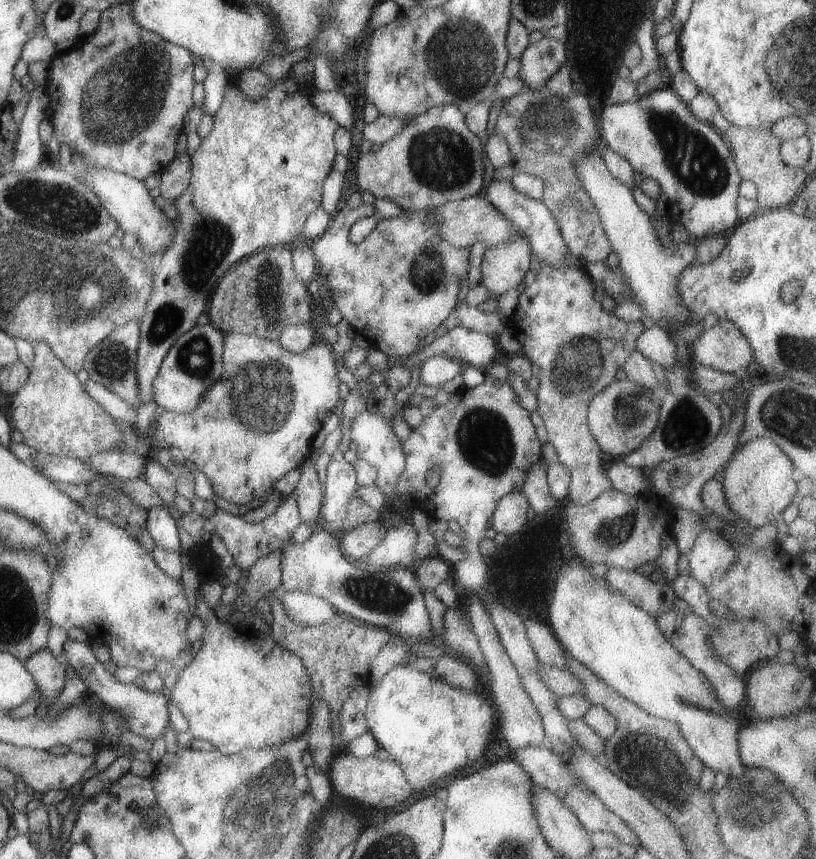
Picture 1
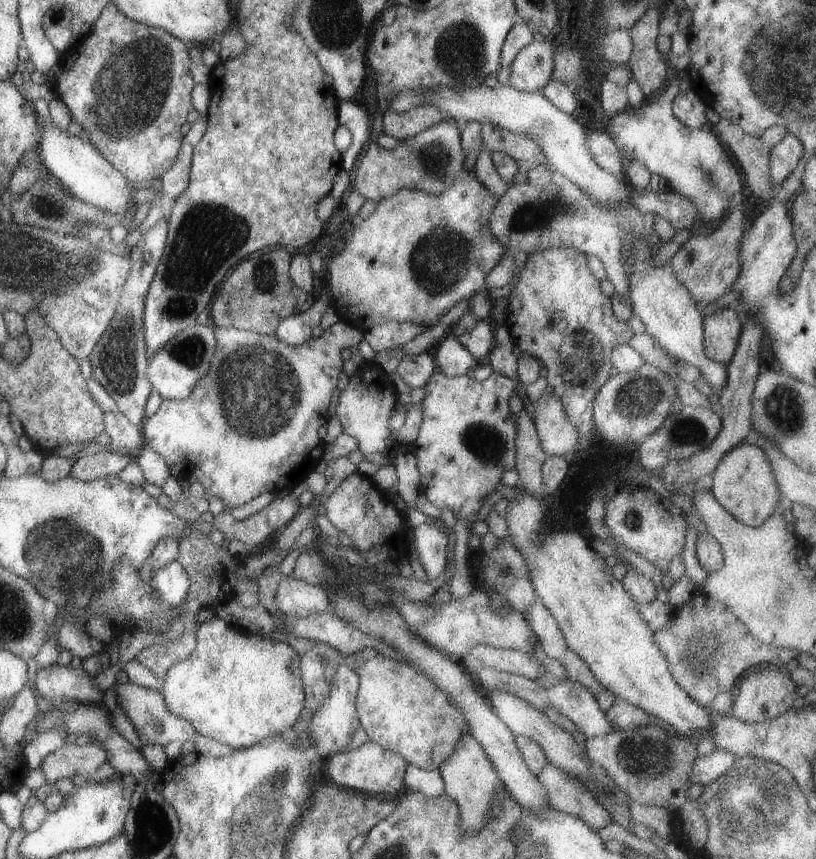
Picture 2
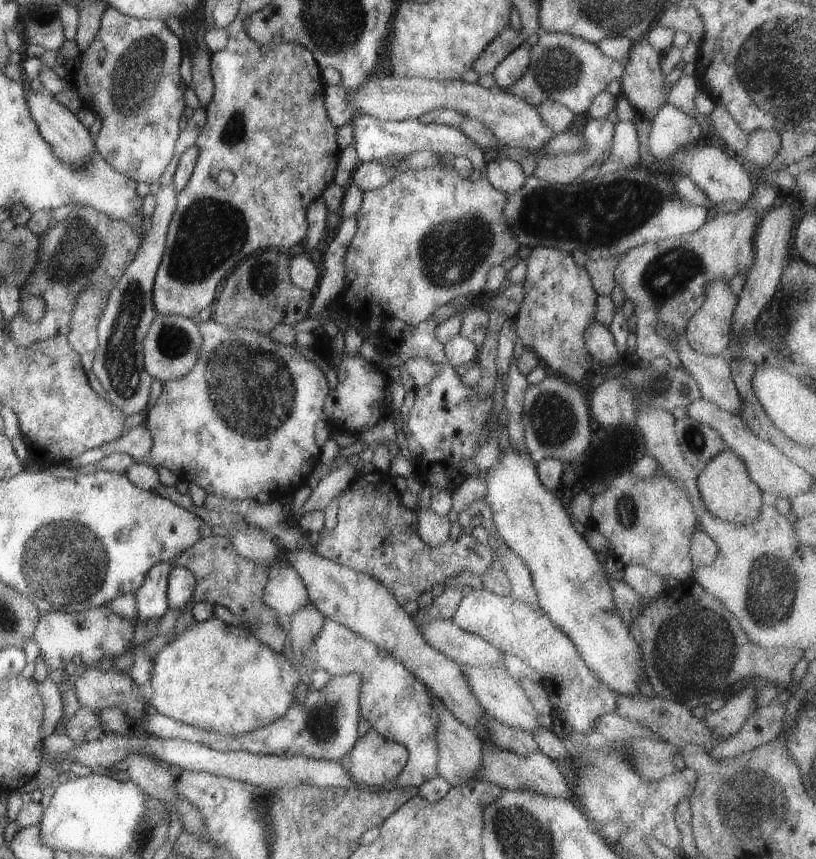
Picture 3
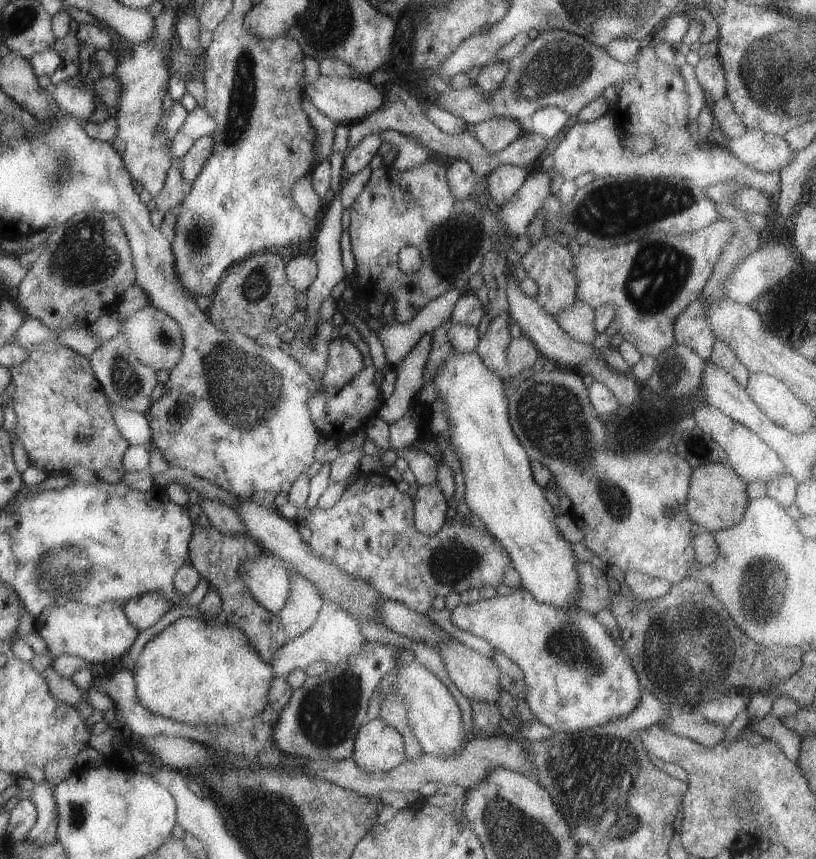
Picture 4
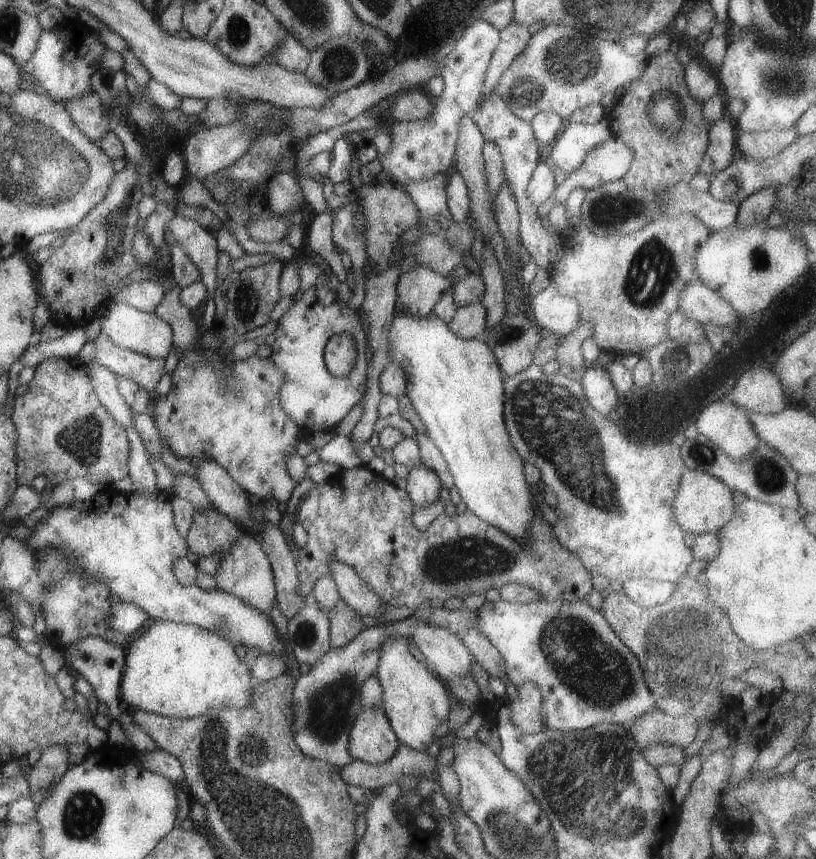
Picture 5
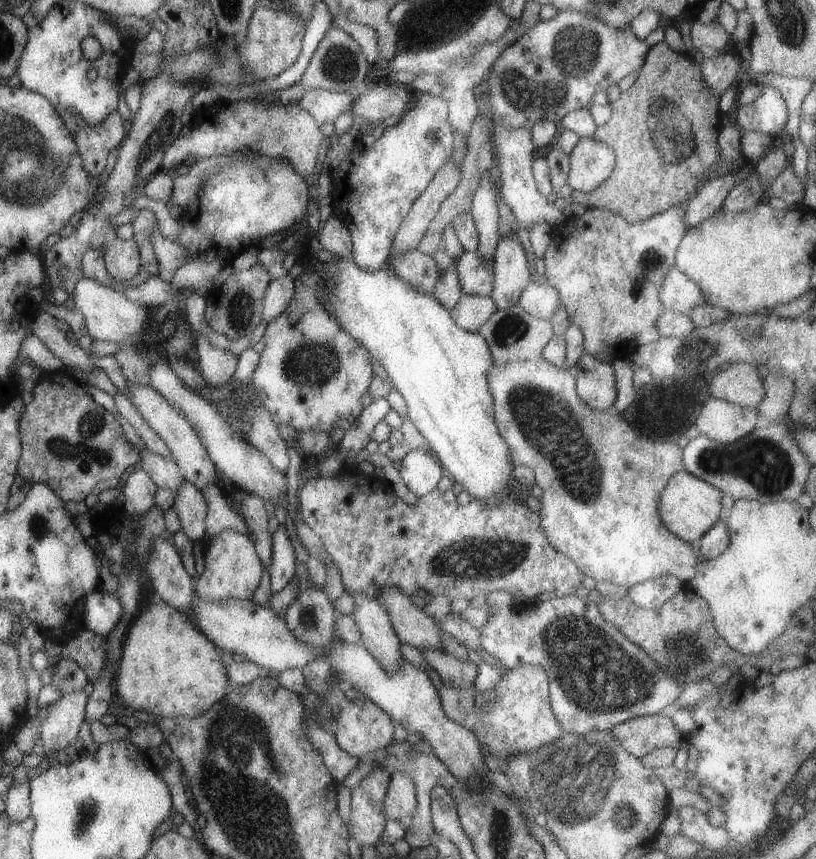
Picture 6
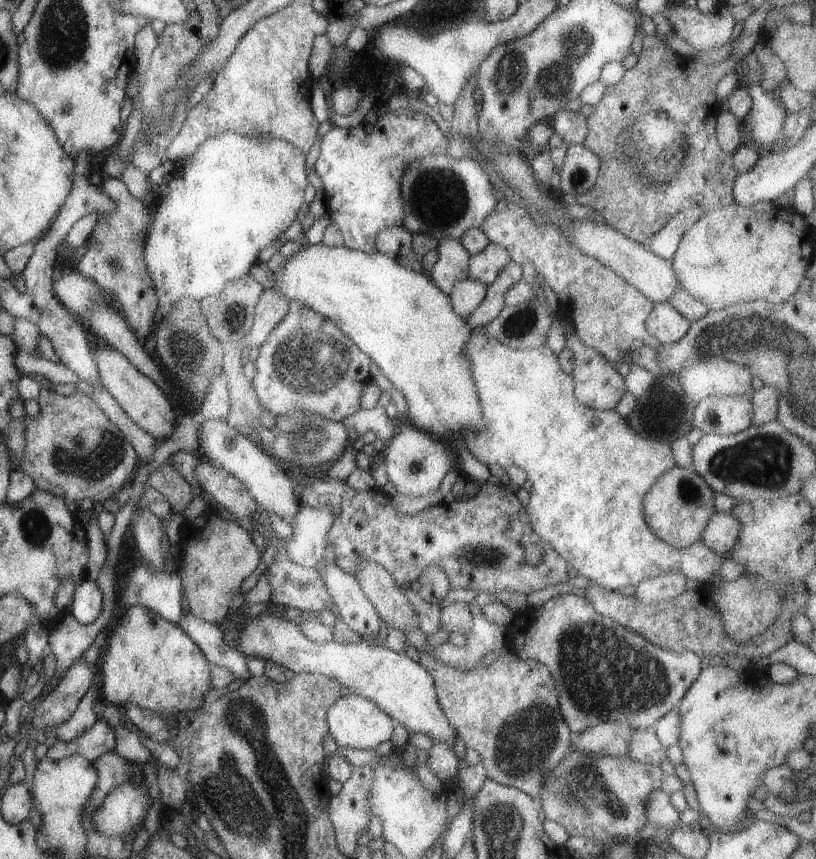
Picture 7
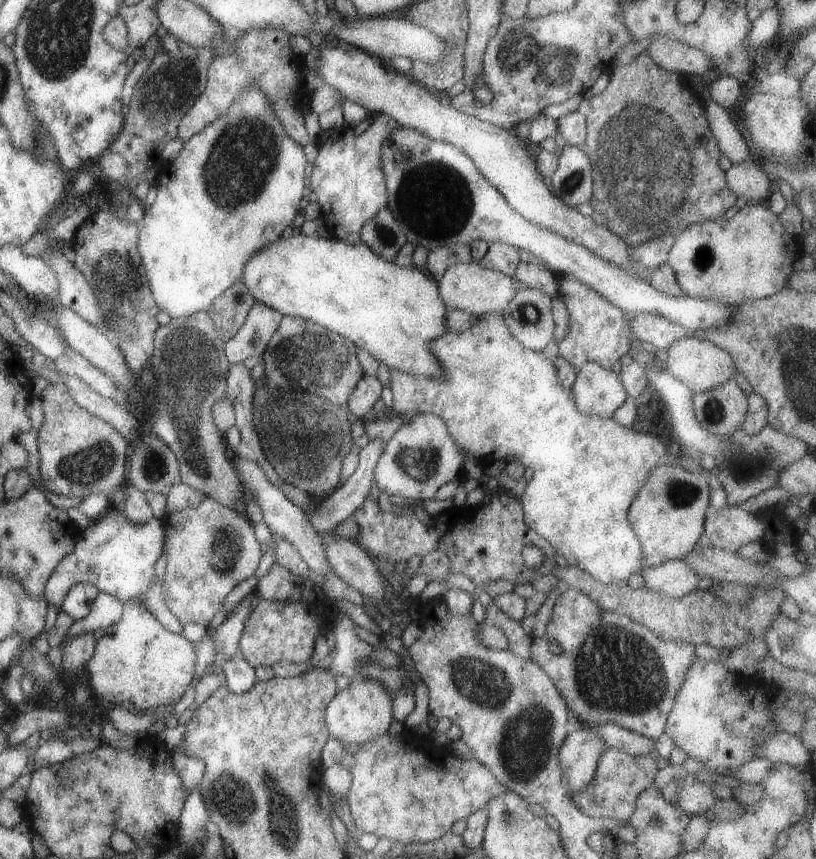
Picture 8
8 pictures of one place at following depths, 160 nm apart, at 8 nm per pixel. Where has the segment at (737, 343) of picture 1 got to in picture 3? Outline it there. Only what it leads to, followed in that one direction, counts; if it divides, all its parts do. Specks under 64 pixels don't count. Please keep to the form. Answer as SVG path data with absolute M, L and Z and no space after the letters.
M712 280L706 285L703 304L695 311L695 314L686 322L683 334L686 336L690 347L704 355L721 356L731 339L730 327L732 324L733 309L736 305L736 296L728 287L729 281Z

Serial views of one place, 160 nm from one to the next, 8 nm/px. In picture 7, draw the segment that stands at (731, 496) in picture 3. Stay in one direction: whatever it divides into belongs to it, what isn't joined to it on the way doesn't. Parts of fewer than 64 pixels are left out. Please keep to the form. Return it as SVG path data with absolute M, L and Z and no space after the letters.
M674 465L663 472L663 476L659 476L659 480L649 488L641 506L647 526L651 532L655 532L655 538L675 550L681 550L700 539L707 520L714 512L713 498L714 493L699 474L690 468Z

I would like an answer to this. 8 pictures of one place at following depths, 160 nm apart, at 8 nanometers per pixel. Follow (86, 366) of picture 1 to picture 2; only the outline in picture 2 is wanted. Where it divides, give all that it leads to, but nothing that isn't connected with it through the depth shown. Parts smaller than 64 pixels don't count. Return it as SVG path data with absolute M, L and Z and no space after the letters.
M162 217L144 234L140 234L139 240L130 248L130 271L123 283L114 315L88 354L91 377L105 389L109 396L115 398L119 412L131 424L138 426L144 420L144 404L152 391L145 374L147 358L142 324L143 301L164 247L165 233L166 220Z

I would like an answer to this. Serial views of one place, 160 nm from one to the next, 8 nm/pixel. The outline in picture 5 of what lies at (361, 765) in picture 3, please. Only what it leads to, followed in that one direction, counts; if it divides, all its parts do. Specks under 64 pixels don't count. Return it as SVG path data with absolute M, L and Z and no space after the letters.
M381 707L362 708L350 723L347 748L353 759L385 763L395 754L398 743Z

